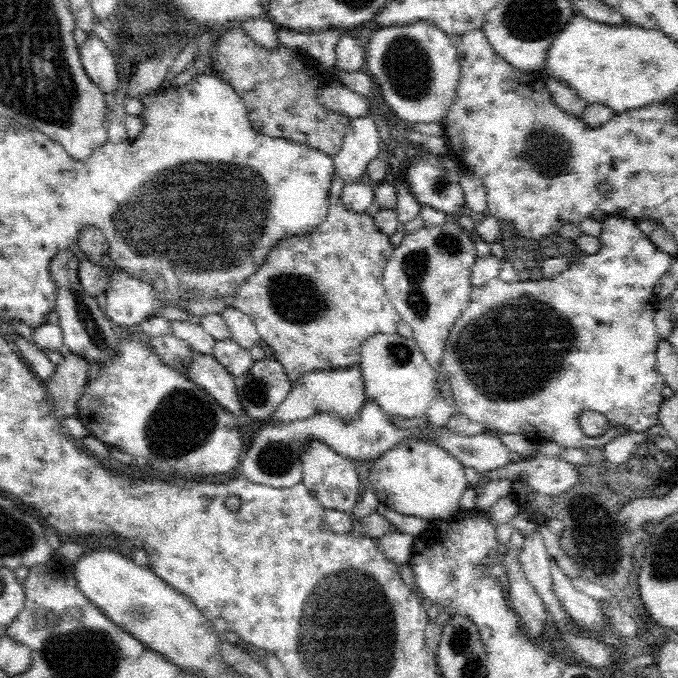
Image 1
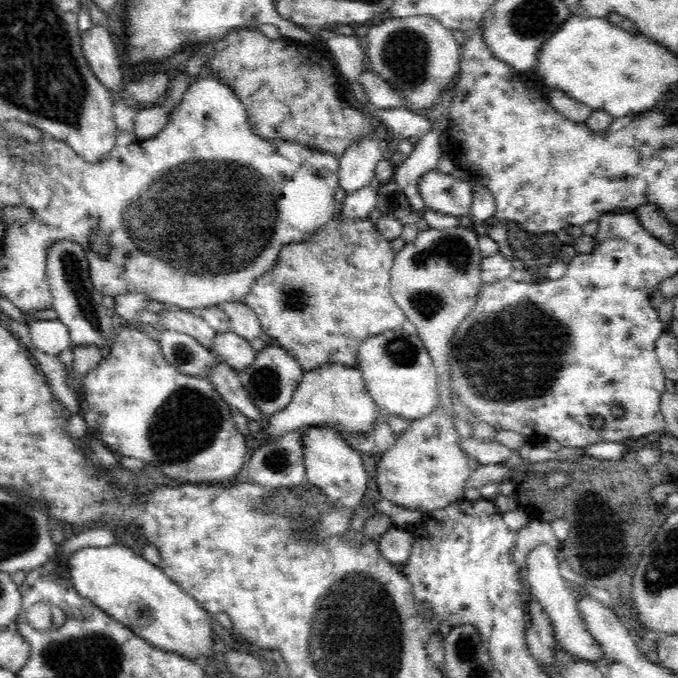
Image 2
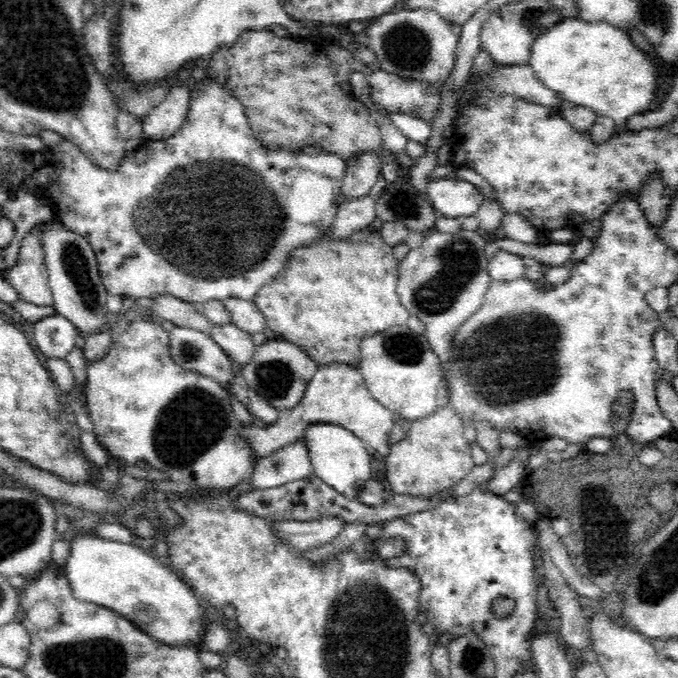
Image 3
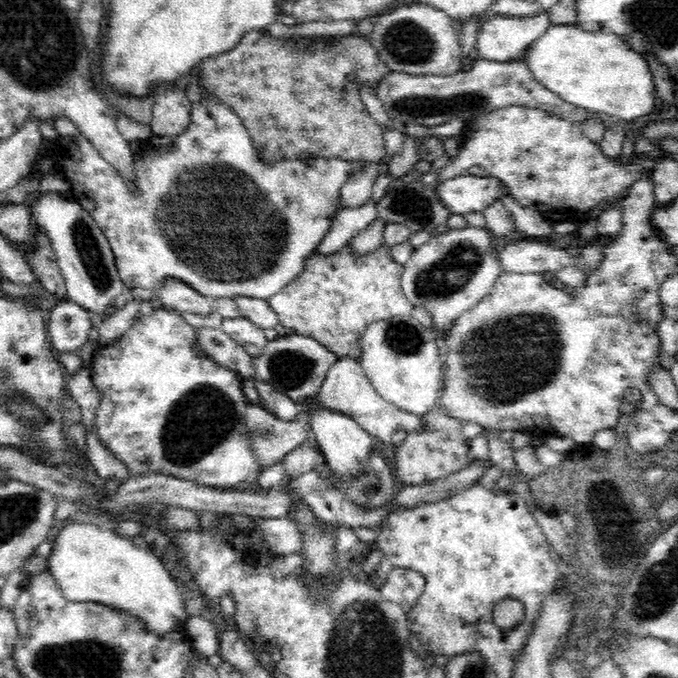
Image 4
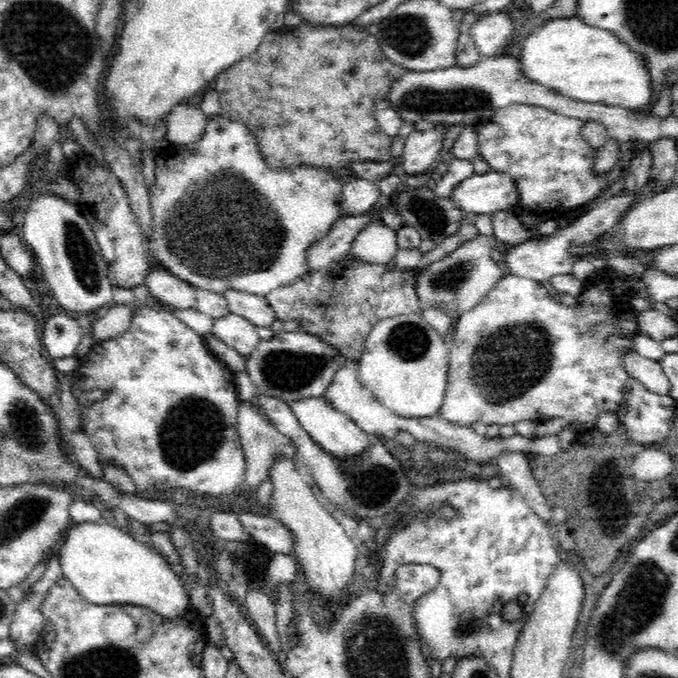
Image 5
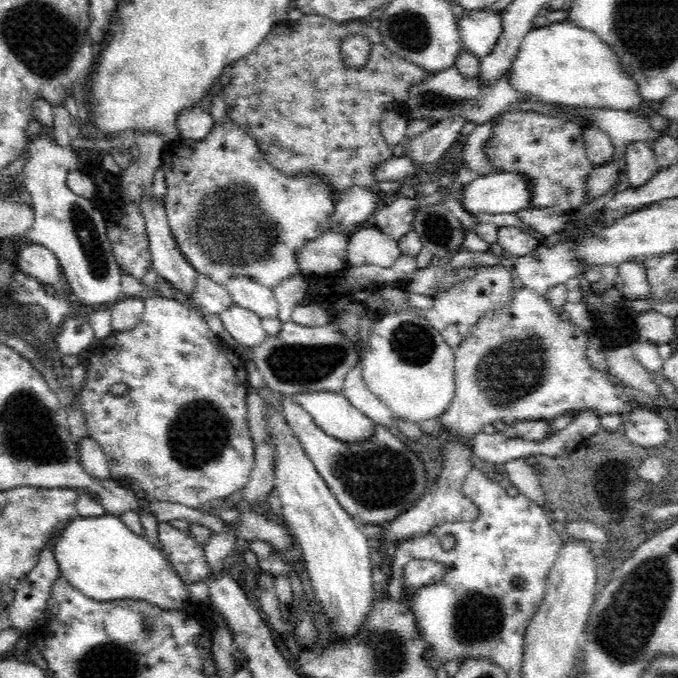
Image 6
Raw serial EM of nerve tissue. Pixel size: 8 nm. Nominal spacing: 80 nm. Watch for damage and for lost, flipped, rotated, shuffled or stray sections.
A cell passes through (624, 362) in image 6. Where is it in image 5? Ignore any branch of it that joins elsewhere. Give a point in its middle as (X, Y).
(650, 372)

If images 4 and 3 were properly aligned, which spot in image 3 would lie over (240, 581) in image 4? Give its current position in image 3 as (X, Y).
(248, 580)

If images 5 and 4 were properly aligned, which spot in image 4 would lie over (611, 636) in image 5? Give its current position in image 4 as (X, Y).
(624, 634)

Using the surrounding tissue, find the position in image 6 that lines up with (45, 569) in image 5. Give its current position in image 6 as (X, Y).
(41, 566)

